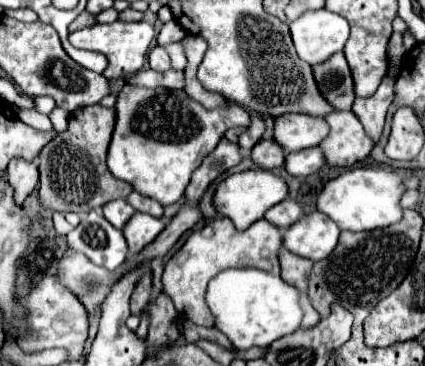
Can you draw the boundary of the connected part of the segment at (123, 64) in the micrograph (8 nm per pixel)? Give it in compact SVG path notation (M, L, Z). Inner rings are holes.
M115 21L115 23L109 23L109 25L99 25L97 23L97 25L79 29L79 31L69 35L69 43L73 47L87 49L87 51L99 51L107 57L109 65L103 73L107 79L123 79L129 73L137 73L145 63L145 57L147 57L147 51L151 47L153 39L155 39L155 29L147 21L137 21L137 23Z

